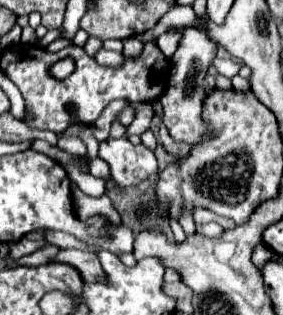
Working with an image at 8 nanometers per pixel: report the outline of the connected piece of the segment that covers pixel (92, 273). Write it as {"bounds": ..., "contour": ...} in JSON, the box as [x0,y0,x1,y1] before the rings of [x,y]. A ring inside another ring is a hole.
{"bounds":[51,249,105,283],"contour":[[[61,249],[51,261],[55,261],[55,263],[69,263],[73,269],[79,271],[79,275],[81,275],[81,279],[85,283],[95,283],[95,281],[101,281],[105,277],[97,255],[87,253],[87,251]]]}

